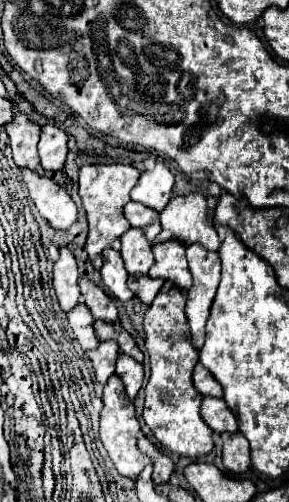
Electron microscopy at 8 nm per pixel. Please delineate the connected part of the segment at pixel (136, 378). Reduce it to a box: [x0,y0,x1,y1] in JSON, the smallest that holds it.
[115,354,143,398]

